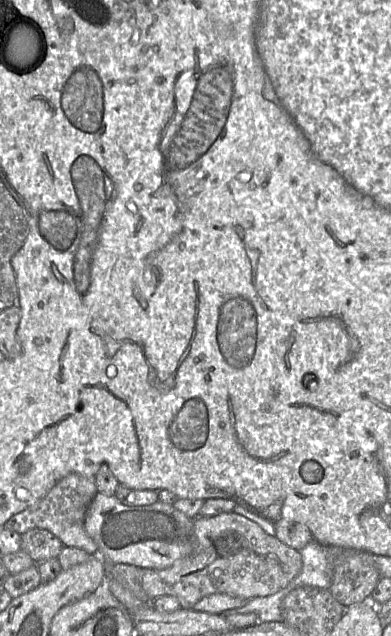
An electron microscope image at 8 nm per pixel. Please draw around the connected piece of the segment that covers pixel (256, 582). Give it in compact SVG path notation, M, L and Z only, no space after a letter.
M229 512L193 519L194 548L190 555L166 569L139 567L146 602L169 595L179 601L181 608L192 609L202 598L216 593L250 600L286 587L302 568L302 556L298 550L269 535L244 516Z

